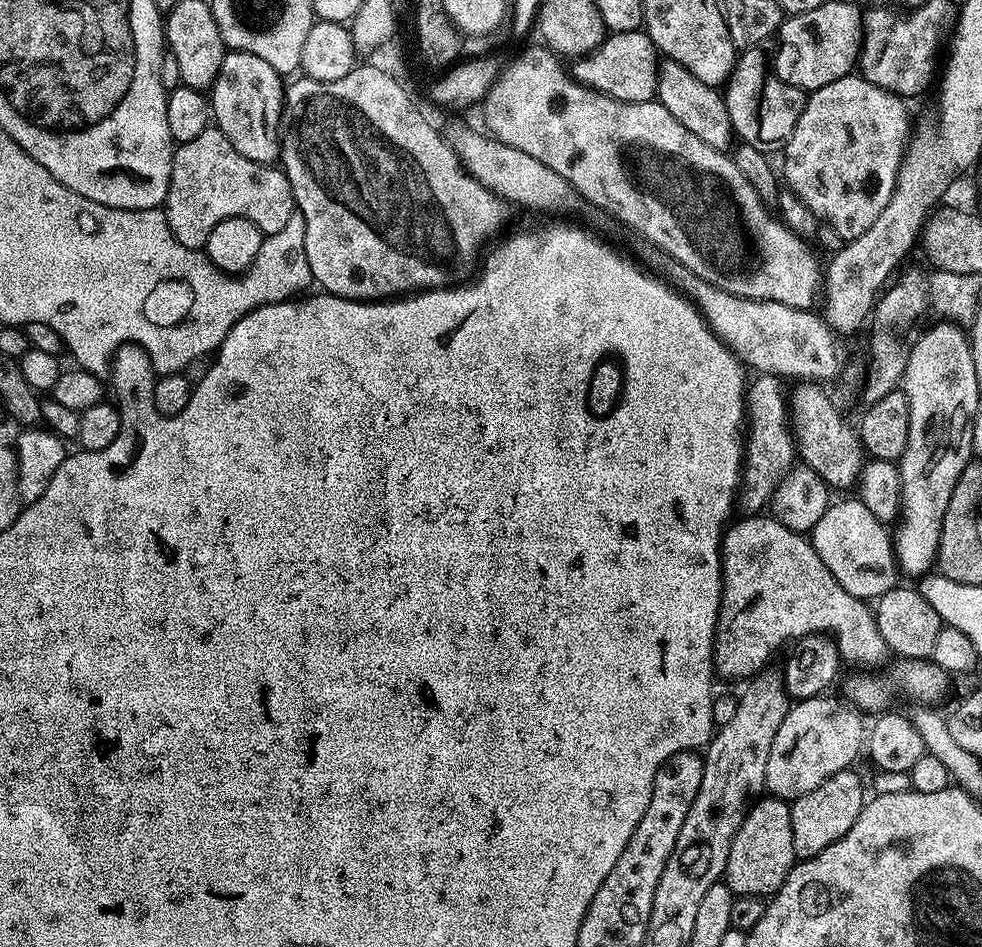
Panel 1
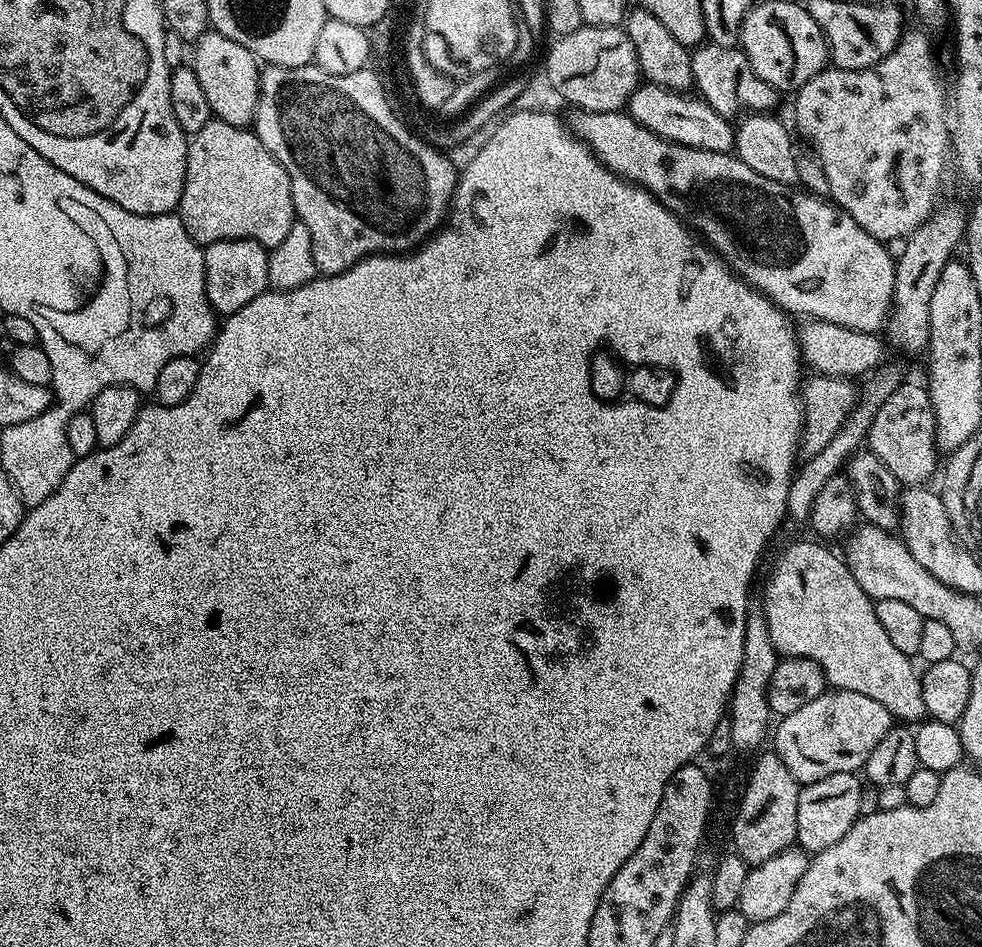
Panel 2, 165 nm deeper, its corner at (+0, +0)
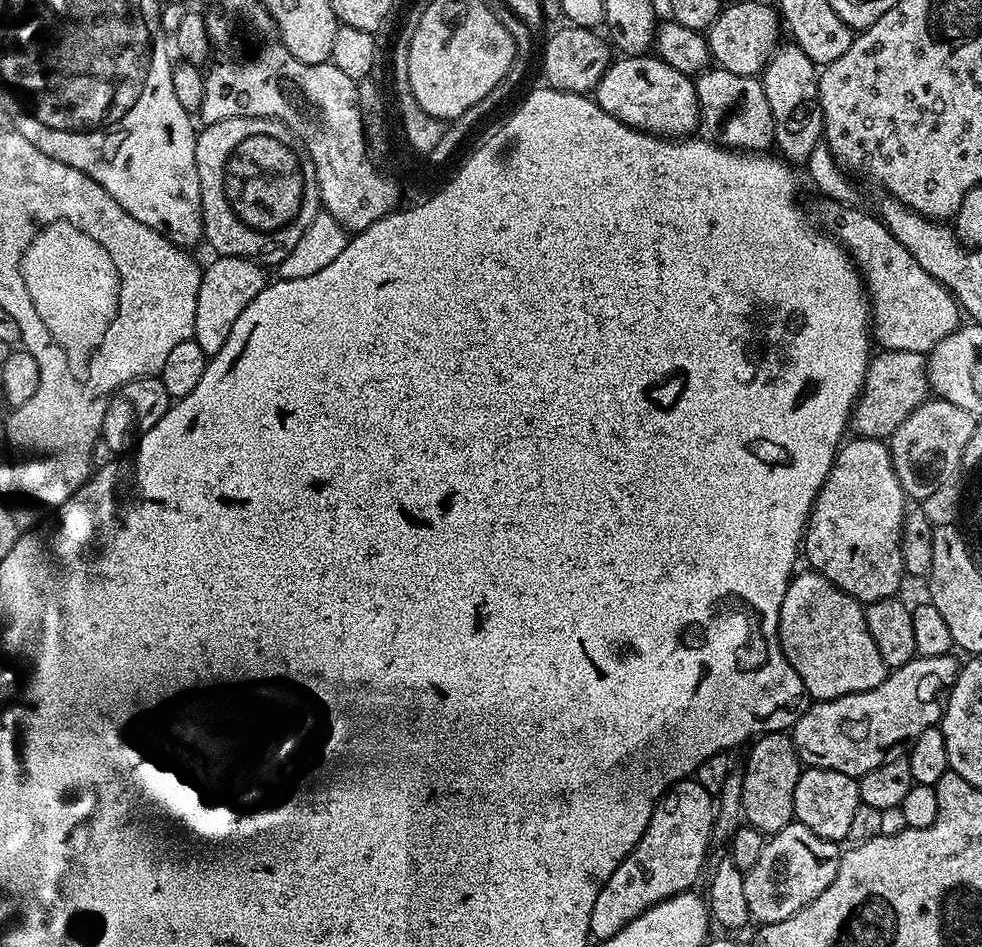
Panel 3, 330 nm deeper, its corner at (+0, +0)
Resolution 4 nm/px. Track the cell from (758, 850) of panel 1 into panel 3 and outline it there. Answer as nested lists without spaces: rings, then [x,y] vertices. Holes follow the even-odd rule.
[[[787,731],[765,732],[747,749],[748,761],[744,764],[744,772],[740,776],[742,786],[742,810],[744,820],[758,831],[771,834],[782,830],[794,820],[794,786],[798,786],[798,778],[802,771],[800,755],[796,753],[796,747],[791,735]]]

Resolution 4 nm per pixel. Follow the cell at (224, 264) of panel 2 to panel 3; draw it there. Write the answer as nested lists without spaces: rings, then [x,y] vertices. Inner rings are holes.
[[[216,256],[213,261],[200,274],[192,335],[192,339],[202,346],[209,358],[226,346],[226,338],[230,338],[230,330],[234,322],[238,322],[238,314],[242,314],[242,310],[246,310],[246,306],[250,306],[250,302],[254,302],[254,298],[258,298],[260,291],[270,283],[269,277],[264,277],[265,269],[257,261],[248,260],[245,256]]]

